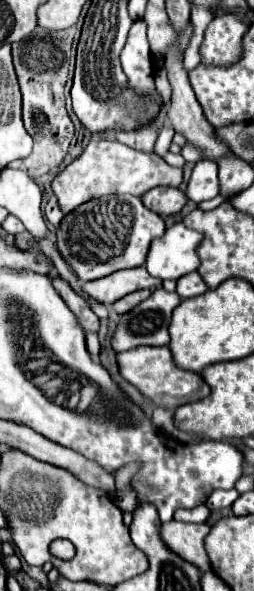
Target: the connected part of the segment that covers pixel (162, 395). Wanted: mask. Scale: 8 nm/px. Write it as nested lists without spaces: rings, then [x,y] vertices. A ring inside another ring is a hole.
[[[136,347],[132,351],[118,353],[120,375],[132,383],[144,397],[148,397],[156,407],[176,409],[180,405],[204,399],[210,395],[210,387],[204,383],[200,373],[178,369],[172,361],[172,353],[168,347]]]

